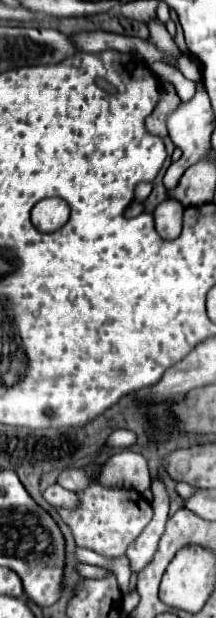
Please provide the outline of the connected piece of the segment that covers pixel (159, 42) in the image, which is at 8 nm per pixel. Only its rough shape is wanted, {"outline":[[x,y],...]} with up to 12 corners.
{"outline":[[157,18],[147,22],[149,40],[165,52],[179,52],[171,34]]}

